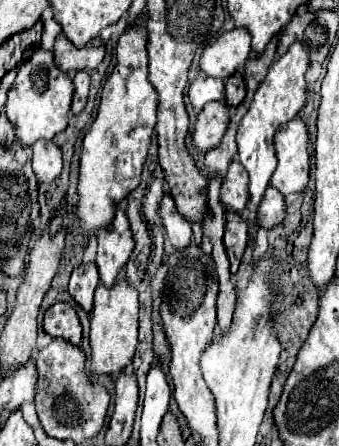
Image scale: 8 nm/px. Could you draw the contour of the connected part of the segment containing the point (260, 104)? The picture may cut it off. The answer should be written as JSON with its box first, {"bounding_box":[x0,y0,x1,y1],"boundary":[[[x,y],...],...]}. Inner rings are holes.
{"bounding_box":[237,44,309,238],"boundary":[[[293,44],[281,58],[277,58],[263,84],[257,88],[255,98],[251,102],[249,112],[243,116],[241,126],[237,130],[237,152],[239,152],[239,162],[245,166],[245,170],[249,172],[249,210],[251,210],[251,228],[249,228],[249,238],[253,238],[253,220],[255,220],[255,210],[263,198],[263,192],[269,184],[271,174],[277,168],[277,158],[275,158],[275,150],[273,150],[273,134],[279,126],[287,124],[289,120],[293,120],[299,110],[305,106],[307,100],[307,82],[305,82],[305,72],[309,66],[309,52],[305,48],[305,44]]]}

